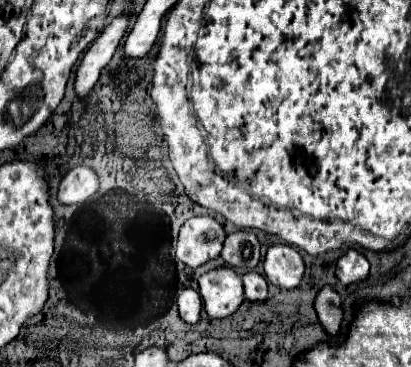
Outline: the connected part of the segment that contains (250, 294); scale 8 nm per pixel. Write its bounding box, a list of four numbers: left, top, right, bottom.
[242,272,268,302]

